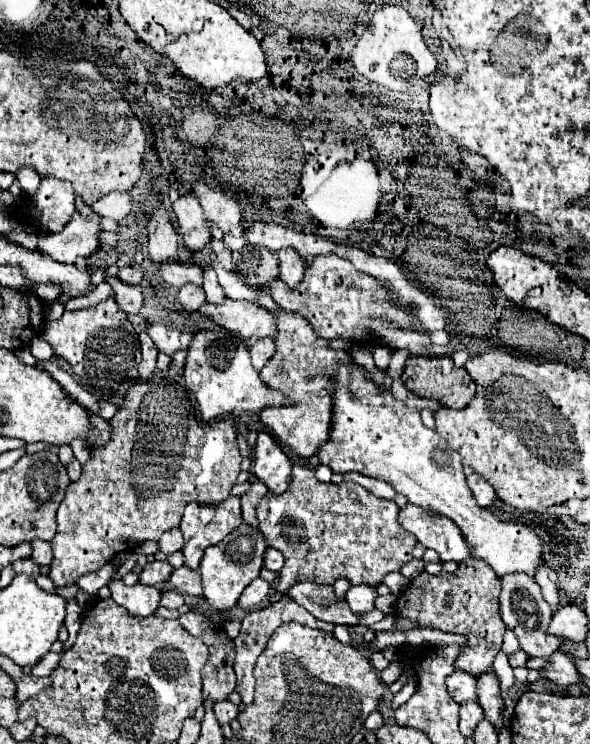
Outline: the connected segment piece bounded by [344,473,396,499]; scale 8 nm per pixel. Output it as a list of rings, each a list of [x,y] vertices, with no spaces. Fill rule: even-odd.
[[[344,473],[344,479],[366,487],[366,491],[376,495],[378,499],[392,499],[396,495],[394,489],[390,485],[386,485],[386,481],[380,481],[380,479],[370,479],[370,477],[364,477],[360,473]]]

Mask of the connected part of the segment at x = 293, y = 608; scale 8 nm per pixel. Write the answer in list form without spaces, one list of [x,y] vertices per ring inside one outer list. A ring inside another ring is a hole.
[[[284,595],[284,597],[282,597],[278,603],[274,603],[272,607],[266,607],[266,609],[258,609],[258,611],[248,613],[248,615],[242,619],[240,635],[234,639],[234,645],[236,645],[236,661],[234,661],[236,691],[240,693],[244,705],[250,705],[250,701],[254,699],[254,675],[252,675],[254,663],[256,663],[258,655],[262,653],[268,637],[276,631],[276,627],[280,627],[280,625],[286,623],[286,621],[296,621],[296,623],[300,623],[300,625],[306,625],[306,627],[312,627],[312,629],[322,629],[322,631],[332,631],[332,629],[334,629],[332,623],[318,621],[316,617],[312,617],[304,607],[300,607],[300,605],[298,605],[292,597],[288,597],[288,595]]]

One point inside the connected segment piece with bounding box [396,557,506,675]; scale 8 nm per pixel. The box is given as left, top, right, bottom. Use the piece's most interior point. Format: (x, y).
(467, 601)

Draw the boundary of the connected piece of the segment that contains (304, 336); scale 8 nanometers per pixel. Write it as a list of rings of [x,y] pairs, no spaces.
[[[276,309],[270,311],[278,323],[276,355],[260,371],[260,379],[296,403],[290,407],[270,407],[260,413],[262,423],[280,437],[290,449],[302,457],[312,457],[318,453],[320,445],[330,439],[332,421],[332,395],[334,395],[334,375],[340,363],[350,363],[348,351],[332,349],[328,339],[316,337],[310,323],[296,311]]]

